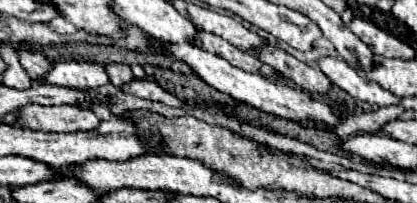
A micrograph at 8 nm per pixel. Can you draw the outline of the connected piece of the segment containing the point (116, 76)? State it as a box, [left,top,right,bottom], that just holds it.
[107,63,133,87]

